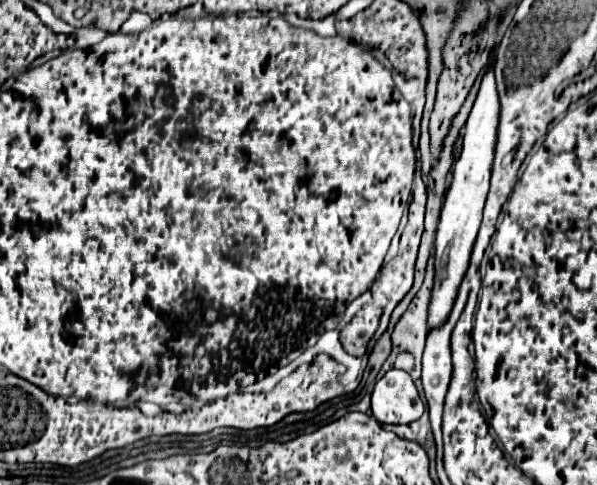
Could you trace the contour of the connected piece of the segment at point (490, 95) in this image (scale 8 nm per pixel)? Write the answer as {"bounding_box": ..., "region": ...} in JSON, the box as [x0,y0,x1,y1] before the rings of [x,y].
{"bounding_box":[428,61,500,329],"region":[[[490,61],[490,65],[486,67],[486,73],[482,75],[480,91],[470,111],[470,117],[464,125],[464,151],[456,161],[454,179],[446,193],[446,201],[444,201],[438,231],[436,231],[436,277],[434,277],[434,291],[432,291],[430,315],[428,315],[428,329],[434,329],[448,319],[448,313],[456,299],[458,285],[468,269],[472,245],[476,241],[476,235],[482,223],[482,209],[490,187],[498,123],[500,123],[500,97],[496,95],[494,63]]]}

